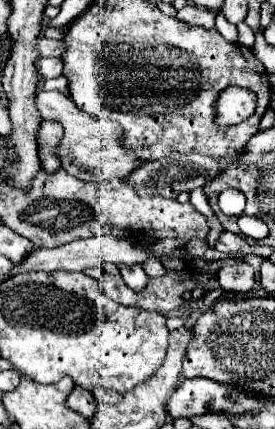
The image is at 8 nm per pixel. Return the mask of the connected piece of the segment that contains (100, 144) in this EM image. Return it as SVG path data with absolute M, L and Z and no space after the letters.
M37 92L35 94L35 106L41 114L41 120L53 120L63 126L63 138L57 144L57 158L61 160L61 168L81 180L91 182L103 182L113 178L125 178L129 170L137 168L143 160L135 158L135 154L129 154L121 144L121 128L113 126L113 122L97 122L89 118L89 114L81 114L81 110L75 110L73 100L67 94L61 92Z

